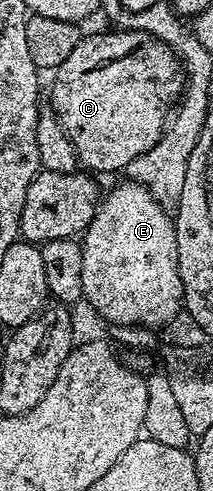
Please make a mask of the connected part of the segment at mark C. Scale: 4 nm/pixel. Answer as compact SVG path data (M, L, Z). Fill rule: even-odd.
M119 28L109 30L109 34L92 34L89 38L88 35L81 37L80 42L70 56L67 56L66 60L54 70L56 83L52 86L52 102L50 102L51 109L55 110L56 115L59 116L65 132L68 133L68 138L76 149L79 165L92 172L101 170L104 174L112 174L115 170L123 171L135 158L142 156L150 148L154 148L154 144L158 144L158 140L165 132L165 127L169 124L170 115L173 113L177 103L180 102L185 88L184 67L181 65L180 59L176 57L175 52L166 43L154 37L154 35L148 35L144 31L122 30Z

